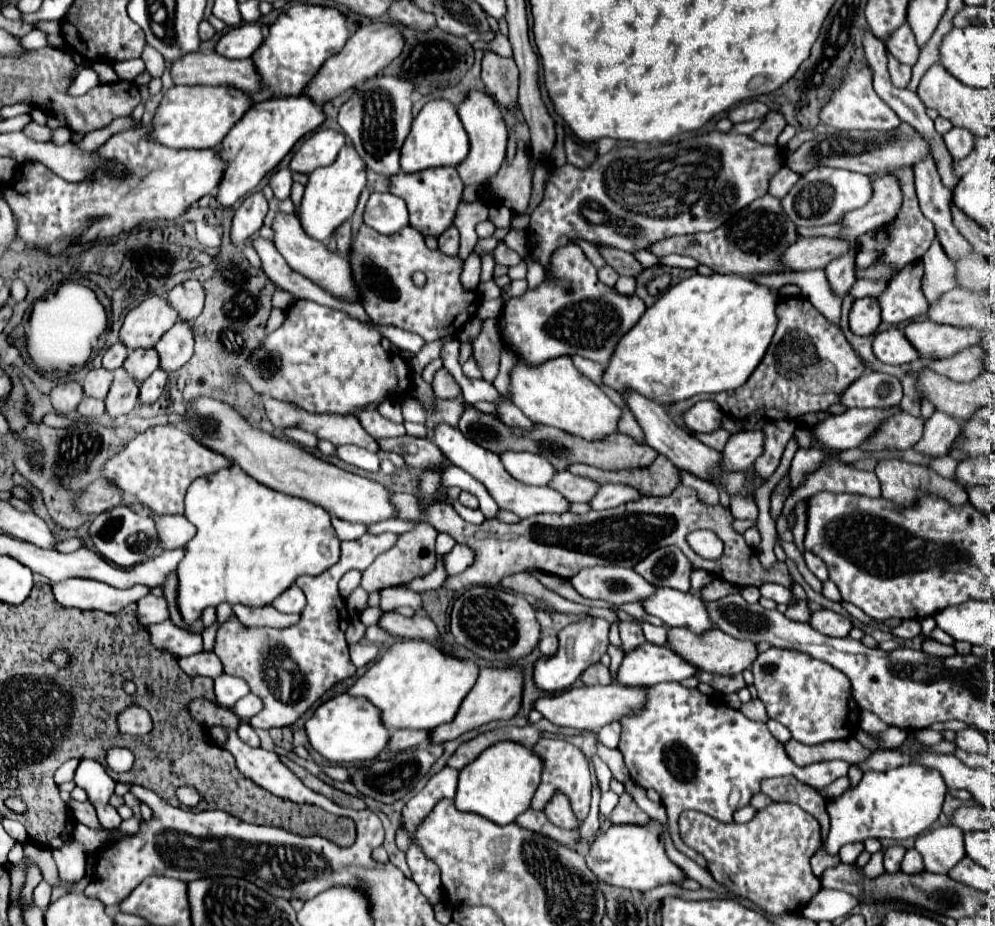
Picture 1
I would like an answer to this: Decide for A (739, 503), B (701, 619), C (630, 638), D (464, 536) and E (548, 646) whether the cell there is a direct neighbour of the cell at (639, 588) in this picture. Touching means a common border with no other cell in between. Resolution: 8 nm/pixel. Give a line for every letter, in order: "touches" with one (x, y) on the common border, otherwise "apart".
A: apart
B: touches (651, 594)
C: apart
D: touches (601, 565)
E: apart

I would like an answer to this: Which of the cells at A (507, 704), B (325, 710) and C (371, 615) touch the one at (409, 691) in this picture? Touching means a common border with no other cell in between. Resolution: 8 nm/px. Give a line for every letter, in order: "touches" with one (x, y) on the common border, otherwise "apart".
A: touches (460, 704)
B: touches (374, 705)
C: apart

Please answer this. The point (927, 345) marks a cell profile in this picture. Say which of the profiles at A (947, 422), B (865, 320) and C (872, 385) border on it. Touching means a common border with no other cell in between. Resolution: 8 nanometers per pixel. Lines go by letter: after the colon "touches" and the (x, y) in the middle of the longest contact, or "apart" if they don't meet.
A: apart
B: apart
C: apart

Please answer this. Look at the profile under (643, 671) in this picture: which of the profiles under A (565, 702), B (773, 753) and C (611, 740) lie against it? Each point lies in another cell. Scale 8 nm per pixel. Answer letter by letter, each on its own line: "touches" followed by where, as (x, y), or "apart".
A: touches (630, 686)
B: touches (662, 682)
C: apart

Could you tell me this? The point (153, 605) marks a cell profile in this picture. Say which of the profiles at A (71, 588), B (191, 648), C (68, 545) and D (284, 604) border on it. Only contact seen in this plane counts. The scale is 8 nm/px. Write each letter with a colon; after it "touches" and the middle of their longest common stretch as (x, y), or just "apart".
A: touches (143, 596)
B: touches (157, 623)
C: apart
D: apart

